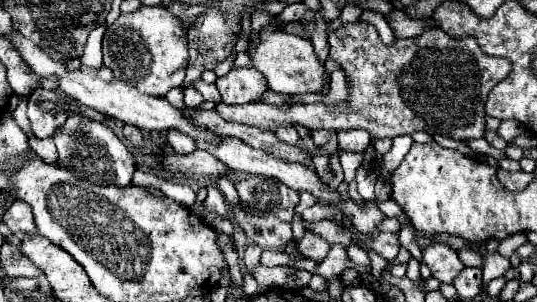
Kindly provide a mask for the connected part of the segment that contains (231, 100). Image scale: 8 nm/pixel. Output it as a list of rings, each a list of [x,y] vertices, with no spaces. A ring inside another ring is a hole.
[[[232,68],[226,76],[216,78],[216,86],[220,92],[220,100],[224,104],[248,104],[258,102],[258,96],[268,90],[264,76],[250,68]]]

